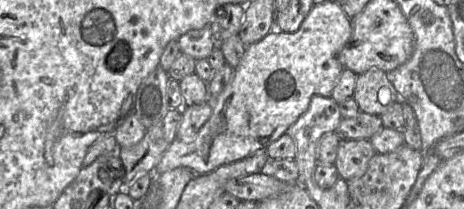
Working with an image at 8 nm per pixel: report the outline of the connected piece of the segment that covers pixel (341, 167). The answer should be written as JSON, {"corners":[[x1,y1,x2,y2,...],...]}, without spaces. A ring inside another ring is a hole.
{"corners":[[342,138,335,161,339,176,348,181,363,175,376,153,369,139]]}

